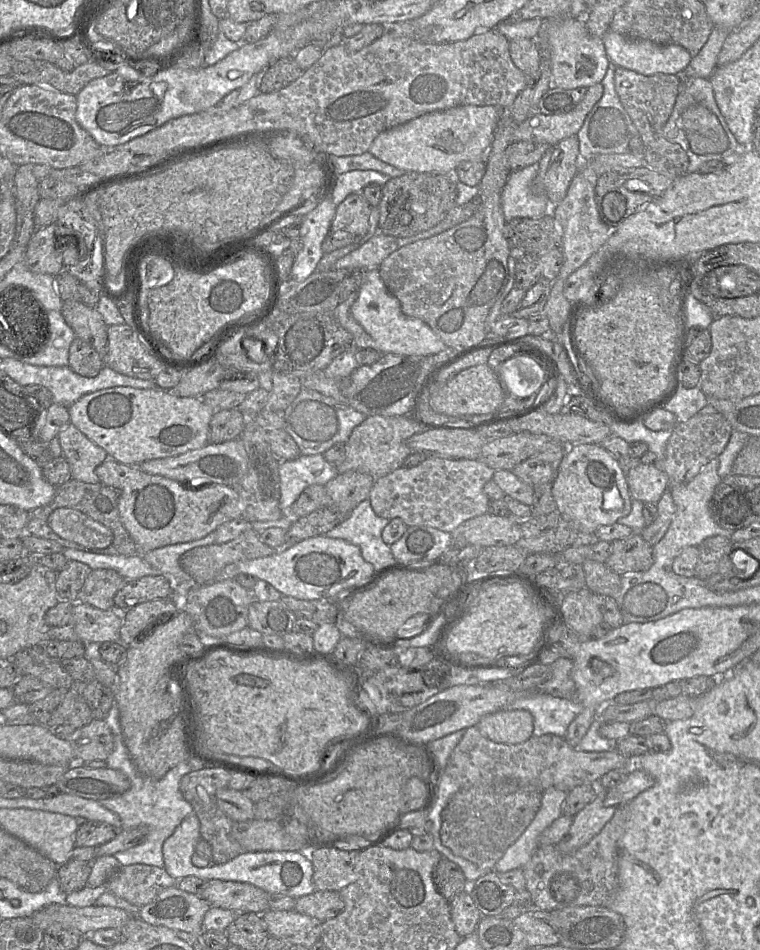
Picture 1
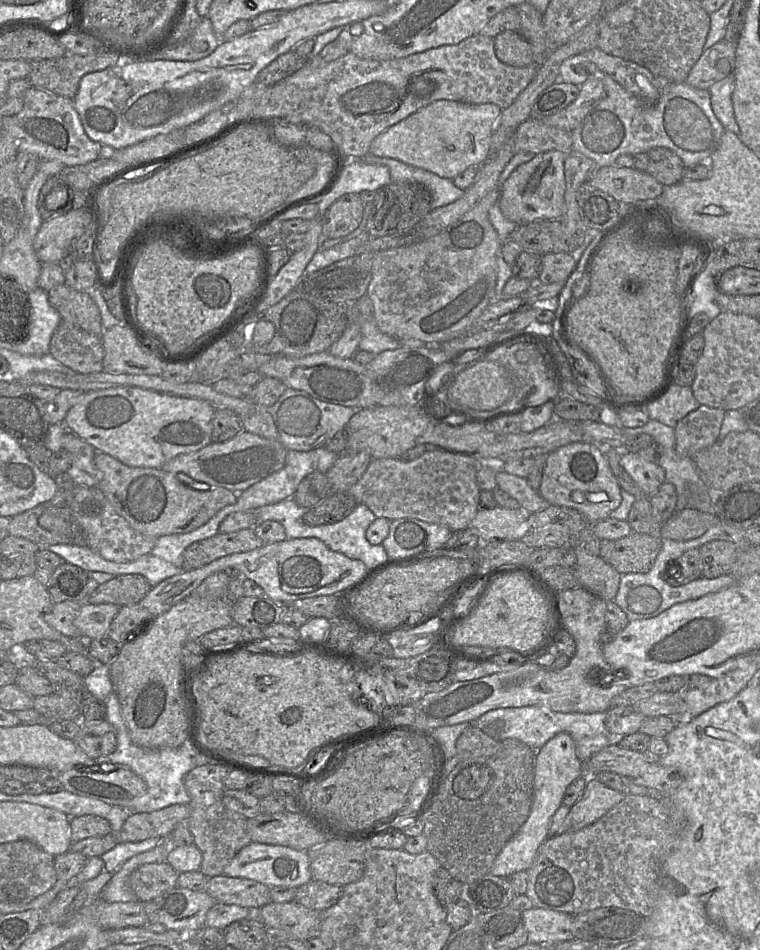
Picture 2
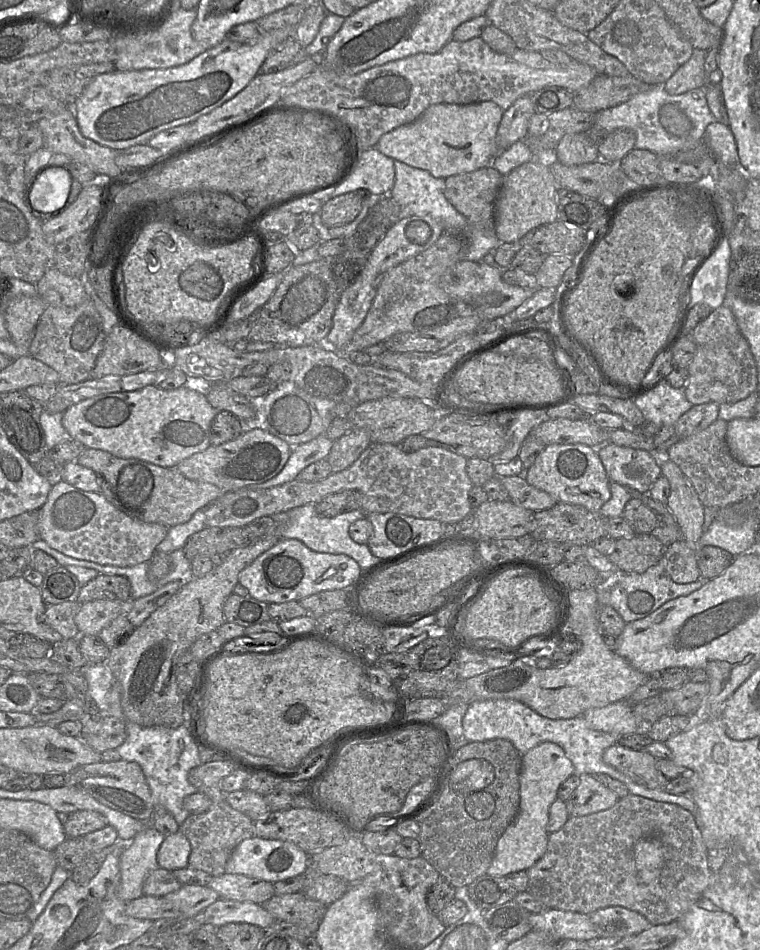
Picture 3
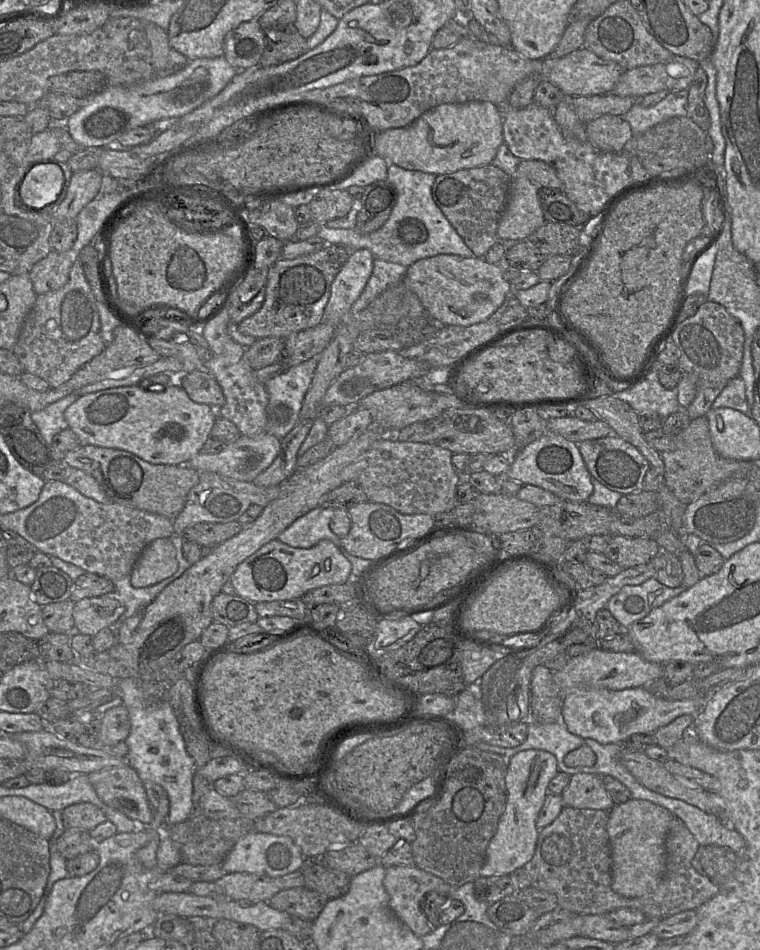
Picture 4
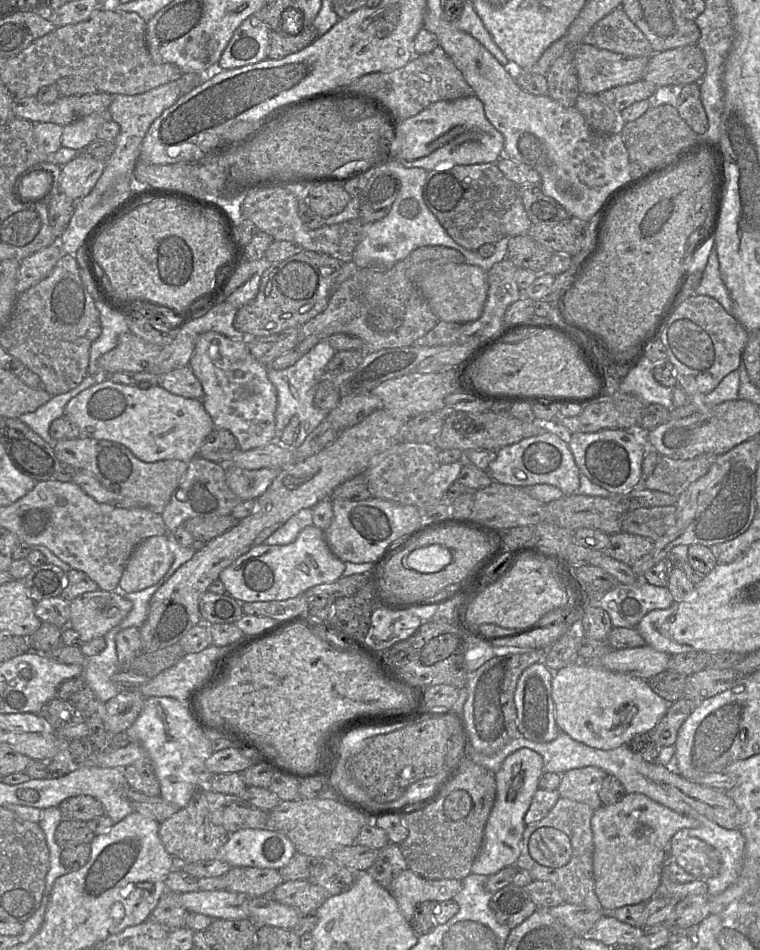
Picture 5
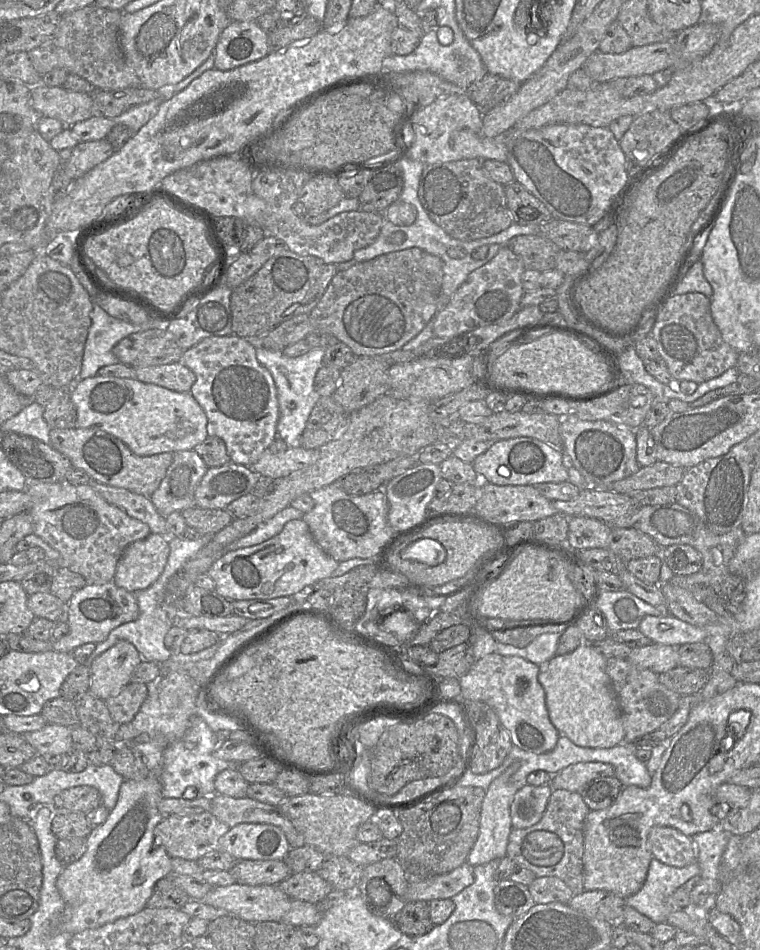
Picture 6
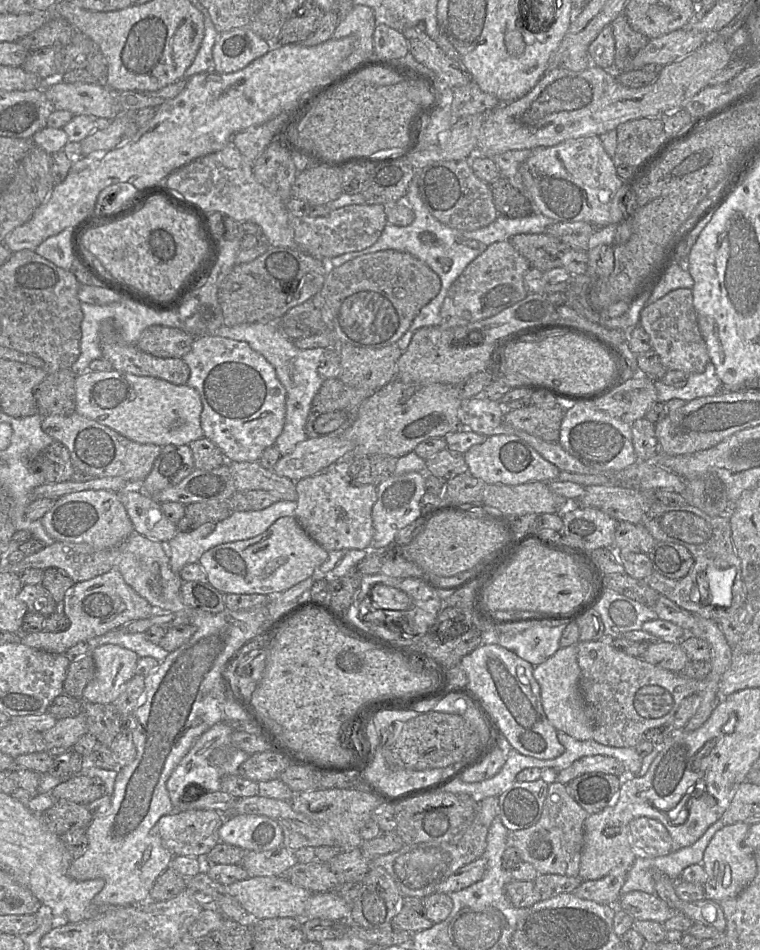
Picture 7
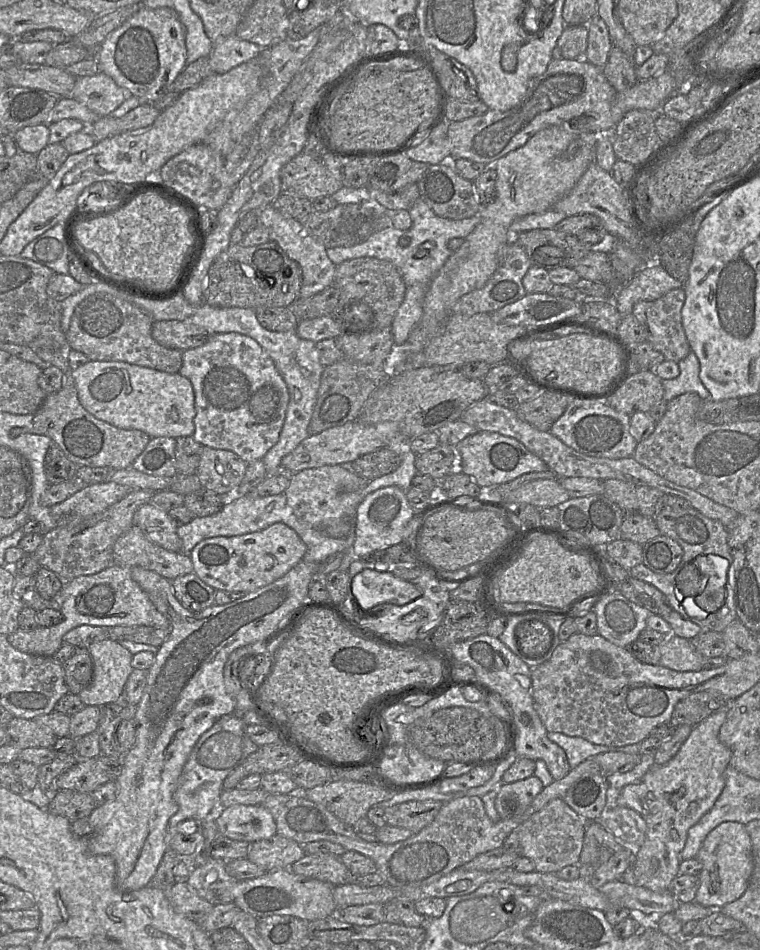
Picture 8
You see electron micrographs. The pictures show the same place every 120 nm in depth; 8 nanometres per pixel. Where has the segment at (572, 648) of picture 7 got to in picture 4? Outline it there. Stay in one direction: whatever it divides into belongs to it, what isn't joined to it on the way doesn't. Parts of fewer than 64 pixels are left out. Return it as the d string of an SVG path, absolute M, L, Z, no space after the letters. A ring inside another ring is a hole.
M644 687L610 690L606 688L571 691L562 700L560 720L568 731L581 738L591 738L601 744L623 743L634 734L653 734L677 717L695 715L705 705L706 695L670 700L648 692Z

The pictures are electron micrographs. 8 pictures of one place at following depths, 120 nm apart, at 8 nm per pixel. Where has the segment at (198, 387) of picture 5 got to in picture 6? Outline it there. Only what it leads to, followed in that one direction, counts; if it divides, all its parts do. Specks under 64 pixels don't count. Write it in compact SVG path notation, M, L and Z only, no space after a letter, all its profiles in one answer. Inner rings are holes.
M181 362L164 365L133 367L135 378L176 392L190 392L195 382L195 374Z

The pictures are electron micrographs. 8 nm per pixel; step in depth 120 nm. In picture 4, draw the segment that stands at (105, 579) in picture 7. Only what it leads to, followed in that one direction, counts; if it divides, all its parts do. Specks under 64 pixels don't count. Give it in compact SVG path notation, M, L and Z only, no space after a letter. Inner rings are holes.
M109 594L83 598L74 604L74 631L94 637L100 630L112 627L124 612L125 606L119 600L111 598Z

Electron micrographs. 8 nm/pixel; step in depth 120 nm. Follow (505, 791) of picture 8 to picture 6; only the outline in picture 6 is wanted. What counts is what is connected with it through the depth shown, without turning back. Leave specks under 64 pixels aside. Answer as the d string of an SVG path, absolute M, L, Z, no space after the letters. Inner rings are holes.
M550 784L522 786L510 805L512 828L528 828L538 823L546 811L552 791Z

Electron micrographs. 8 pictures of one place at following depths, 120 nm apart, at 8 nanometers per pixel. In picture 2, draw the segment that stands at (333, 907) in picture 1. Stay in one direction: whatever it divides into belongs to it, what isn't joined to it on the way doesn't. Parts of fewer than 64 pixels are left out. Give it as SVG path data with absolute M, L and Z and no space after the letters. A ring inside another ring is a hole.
M311 879L296 889L295 901L306 908L323 911L343 895L343 886Z

